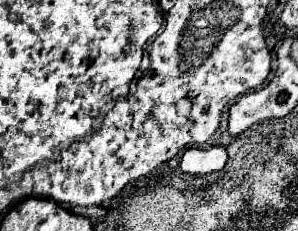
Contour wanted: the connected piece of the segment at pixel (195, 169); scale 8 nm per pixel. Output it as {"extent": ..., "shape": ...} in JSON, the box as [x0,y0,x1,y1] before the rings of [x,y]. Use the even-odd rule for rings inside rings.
{"extent":[180,145,226,175],"shape":[[[214,145],[208,149],[186,149],[180,161],[180,169],[184,173],[204,175],[212,171],[220,171],[226,165],[226,149],[222,145]]]}

